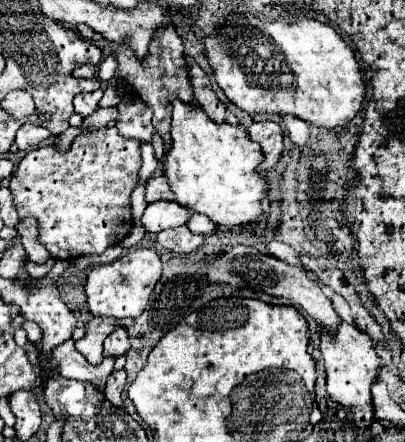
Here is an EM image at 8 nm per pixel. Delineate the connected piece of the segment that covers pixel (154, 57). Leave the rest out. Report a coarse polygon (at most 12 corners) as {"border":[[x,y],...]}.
{"border":[[173,29],[153,33],[137,57],[124,43],[117,75],[153,109],[153,125],[171,145],[171,101],[195,101]]}

